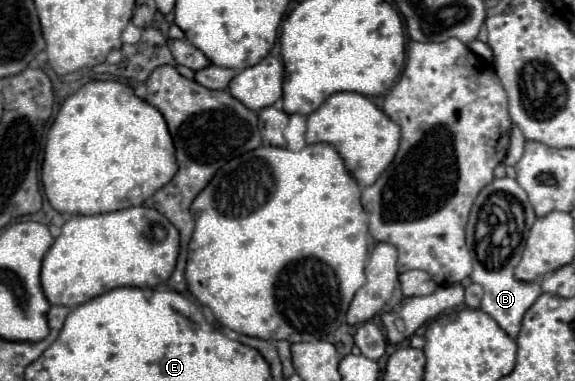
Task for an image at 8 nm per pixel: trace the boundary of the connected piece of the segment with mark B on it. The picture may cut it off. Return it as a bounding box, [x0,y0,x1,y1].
[466,176,542,340]

